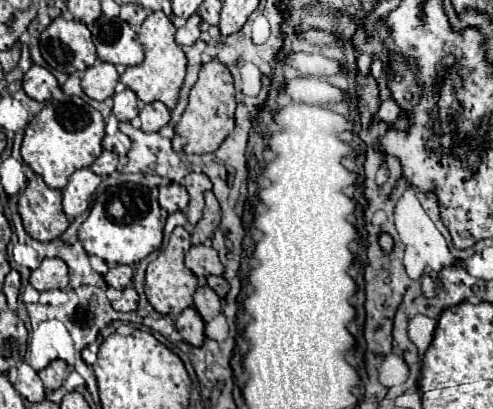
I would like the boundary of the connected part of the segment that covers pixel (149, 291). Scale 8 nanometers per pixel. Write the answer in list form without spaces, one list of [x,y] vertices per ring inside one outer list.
[[[175,227],[167,247],[159,253],[159,257],[155,261],[149,263],[147,267],[147,285],[145,285],[145,295],[147,301],[153,305],[155,311],[159,311],[161,315],[169,315],[169,317],[177,317],[183,309],[193,305],[193,293],[197,289],[197,277],[185,267],[183,257],[185,253],[191,249],[191,237],[183,227]]]

